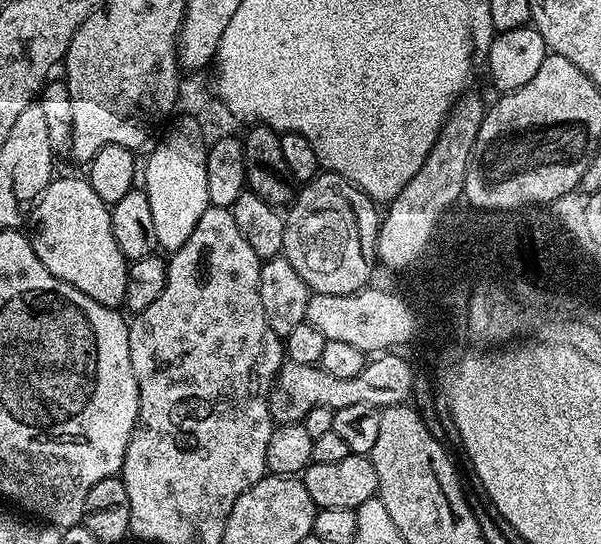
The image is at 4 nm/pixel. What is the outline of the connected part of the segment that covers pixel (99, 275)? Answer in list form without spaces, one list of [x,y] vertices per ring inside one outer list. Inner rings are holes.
[[[53,178],[46,190],[40,194],[39,199],[32,204],[26,220],[26,231],[28,240],[32,242],[34,253],[38,253],[38,261],[42,261],[42,265],[46,265],[46,269],[50,269],[50,273],[54,273],[54,277],[74,285],[74,289],[78,289],[82,293],[86,293],[86,297],[98,301],[98,305],[106,305],[113,309],[124,307],[130,261],[124,256],[122,249],[118,249],[118,241],[114,241],[109,204],[104,203],[102,197],[98,197],[98,193],[94,193],[87,178]]]

